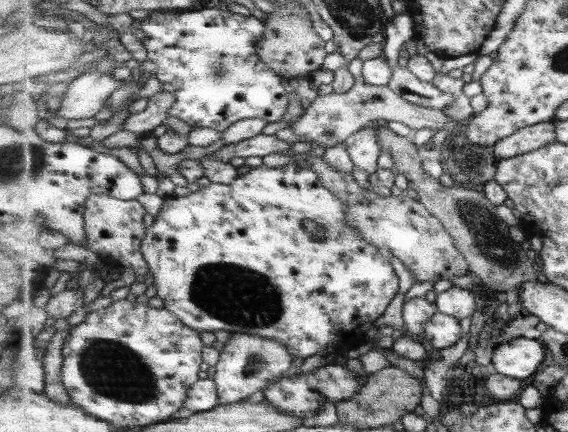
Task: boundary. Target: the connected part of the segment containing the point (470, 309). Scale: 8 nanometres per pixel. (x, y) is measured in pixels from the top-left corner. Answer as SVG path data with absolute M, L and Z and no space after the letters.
M456 286L434 298L434 303L440 307L440 312L455 316L459 320L473 317L479 310L477 294L474 290L463 290Z

